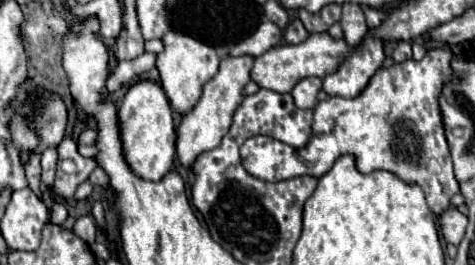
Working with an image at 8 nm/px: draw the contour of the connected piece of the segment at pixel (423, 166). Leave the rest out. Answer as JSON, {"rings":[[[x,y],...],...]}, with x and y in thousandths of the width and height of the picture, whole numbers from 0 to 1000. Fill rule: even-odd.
{"rings":[[[907,185],[886,230],[861,223],[819,260],[798,260],[743,374],[688,366],[672,381],[659,419],[655,517],[638,562],[596,547],[562,509],[524,517],[507,547],[512,630],[554,683],[596,683],[629,660],[672,675],[714,585],[739,577],[760,653],[811,638],[832,653],[848,691],[878,691],[899,743],[903,789],[916,811],[933,804],[945,781],[945,751],[966,721],[920,389],[928,321],[949,283],[949,215],[954,200],[941,185]],[[718,540],[731,540],[731,562]]]}

